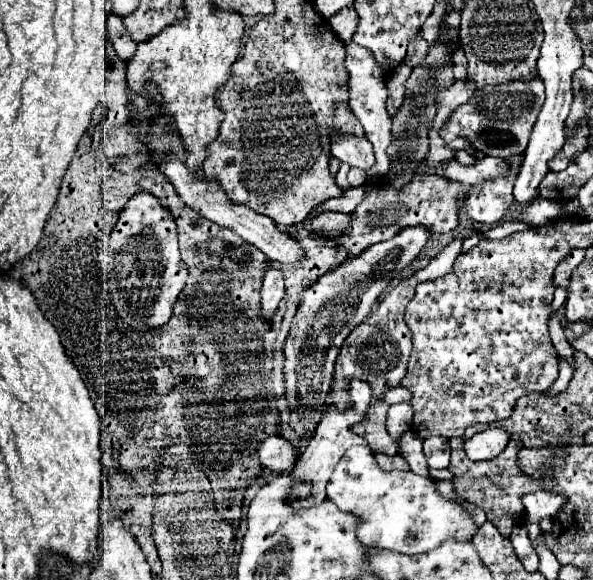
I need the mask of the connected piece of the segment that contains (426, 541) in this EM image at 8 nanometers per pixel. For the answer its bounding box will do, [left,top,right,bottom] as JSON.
[327,446,475,556]

